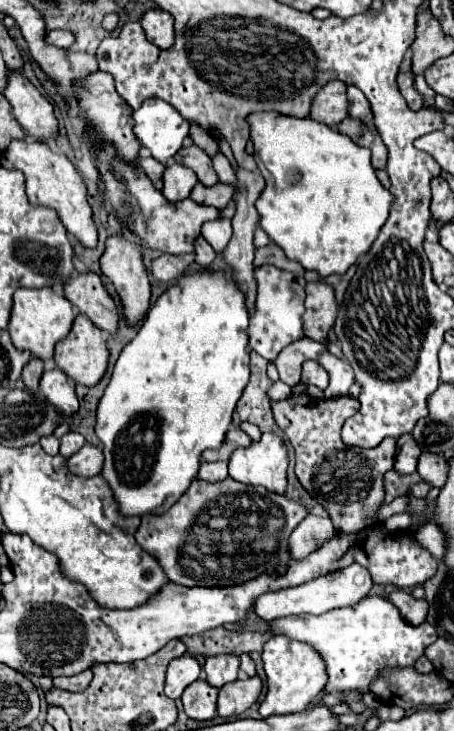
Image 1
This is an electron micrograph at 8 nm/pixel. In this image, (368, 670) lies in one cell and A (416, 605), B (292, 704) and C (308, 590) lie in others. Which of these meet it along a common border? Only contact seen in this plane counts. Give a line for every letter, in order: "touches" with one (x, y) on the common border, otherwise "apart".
A: touches (401, 614)
B: touches (313, 648)
C: touches (318, 614)

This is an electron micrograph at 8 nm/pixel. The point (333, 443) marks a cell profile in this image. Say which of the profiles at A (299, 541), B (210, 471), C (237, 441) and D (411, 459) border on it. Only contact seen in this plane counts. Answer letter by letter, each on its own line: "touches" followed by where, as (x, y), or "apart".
A: touches (333, 523)
B: apart
C: apart
D: touches (394, 454)

